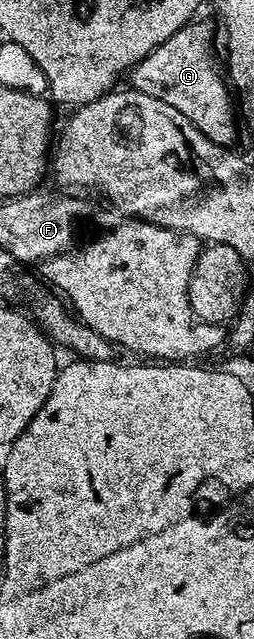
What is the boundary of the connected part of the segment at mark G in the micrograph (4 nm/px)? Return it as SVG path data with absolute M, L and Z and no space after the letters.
M198 23L185 24L180 31L172 34L172 38L168 38L168 42L152 50L152 54L145 56L135 68L130 69L129 87L135 92L160 98L160 102L168 102L168 106L180 110L180 114L184 114L184 118L188 118L188 122L200 130L200 134L212 138L212 142L230 146L235 143L236 100L227 77L218 73L210 57L214 52L214 32L208 25Z

